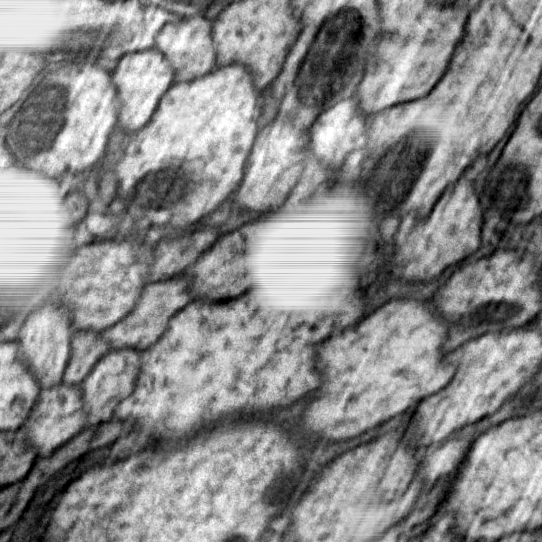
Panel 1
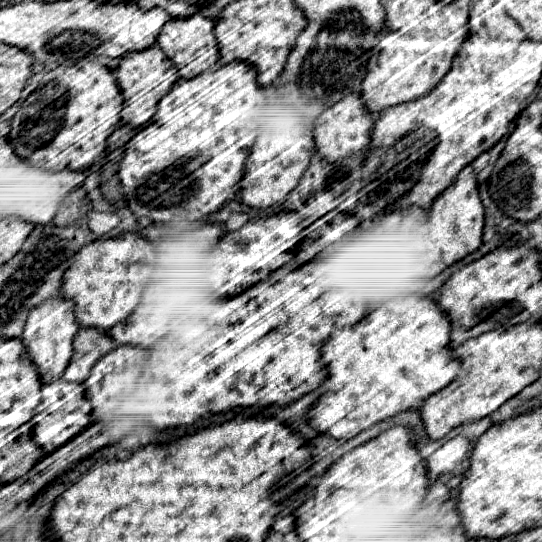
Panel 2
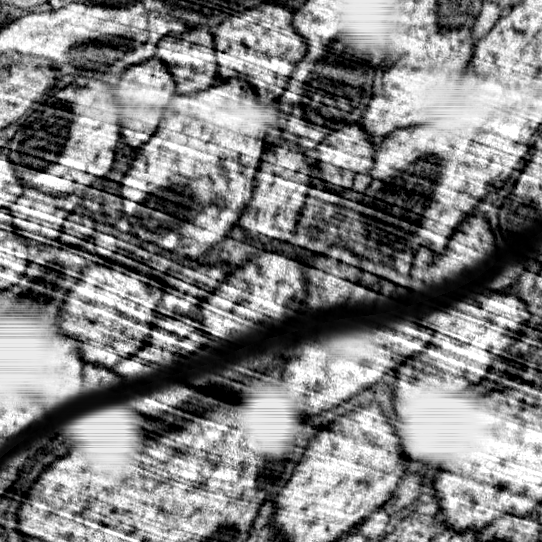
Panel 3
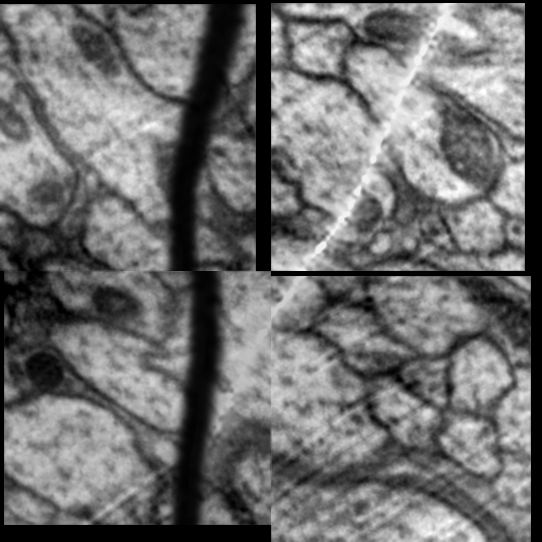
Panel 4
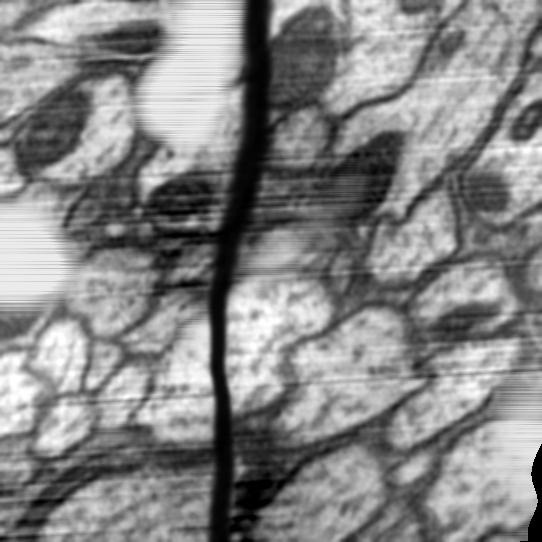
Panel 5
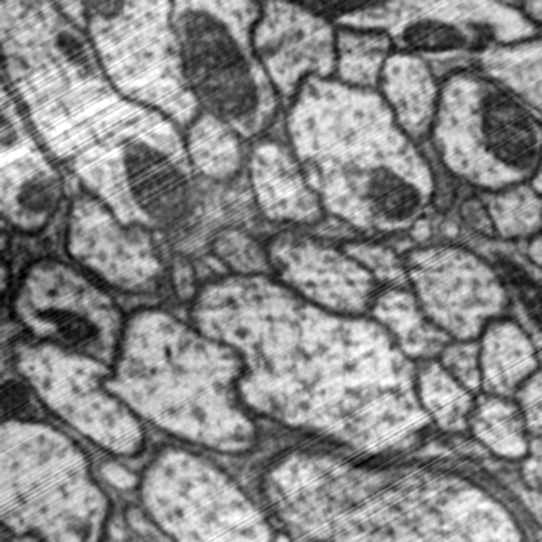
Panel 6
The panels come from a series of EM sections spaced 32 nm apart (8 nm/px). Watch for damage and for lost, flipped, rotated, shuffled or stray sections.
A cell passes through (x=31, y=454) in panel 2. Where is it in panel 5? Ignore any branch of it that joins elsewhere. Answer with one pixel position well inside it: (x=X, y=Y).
(x=9, y=463)

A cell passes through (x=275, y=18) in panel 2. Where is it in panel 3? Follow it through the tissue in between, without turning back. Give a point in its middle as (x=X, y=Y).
(x=261, y=47)

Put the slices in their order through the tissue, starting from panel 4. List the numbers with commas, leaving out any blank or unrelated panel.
4, 6, 5, 3, 1, 2

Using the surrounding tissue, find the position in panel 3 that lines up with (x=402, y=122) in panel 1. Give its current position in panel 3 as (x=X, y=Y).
(x=413, y=145)

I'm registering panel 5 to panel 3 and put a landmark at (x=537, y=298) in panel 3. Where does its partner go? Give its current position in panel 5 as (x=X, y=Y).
(x=541, y=332)

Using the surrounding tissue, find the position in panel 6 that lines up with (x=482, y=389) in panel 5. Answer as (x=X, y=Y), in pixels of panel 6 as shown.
(x=45, y=390)

